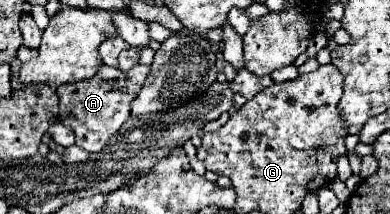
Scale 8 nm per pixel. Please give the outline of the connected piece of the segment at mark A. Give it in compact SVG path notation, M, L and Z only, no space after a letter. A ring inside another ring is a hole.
M99 65L99 71L79 83L69 83L69 85L59 85L57 95L59 95L59 119L63 125L71 127L75 131L75 145L85 149L87 153L97 153L105 147L105 143L121 129L121 125L129 119L131 115L131 101L139 95L143 81L149 75L147 65L137 65L131 67L129 71L121 73L119 69L111 69L107 65Z

